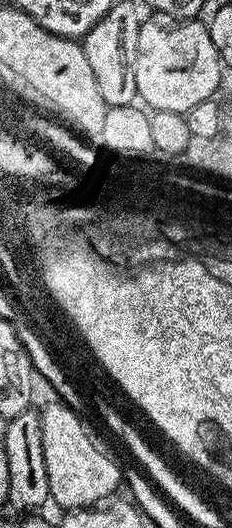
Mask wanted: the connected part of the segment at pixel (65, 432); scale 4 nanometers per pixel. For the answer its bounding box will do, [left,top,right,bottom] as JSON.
[39,401,122,509]

